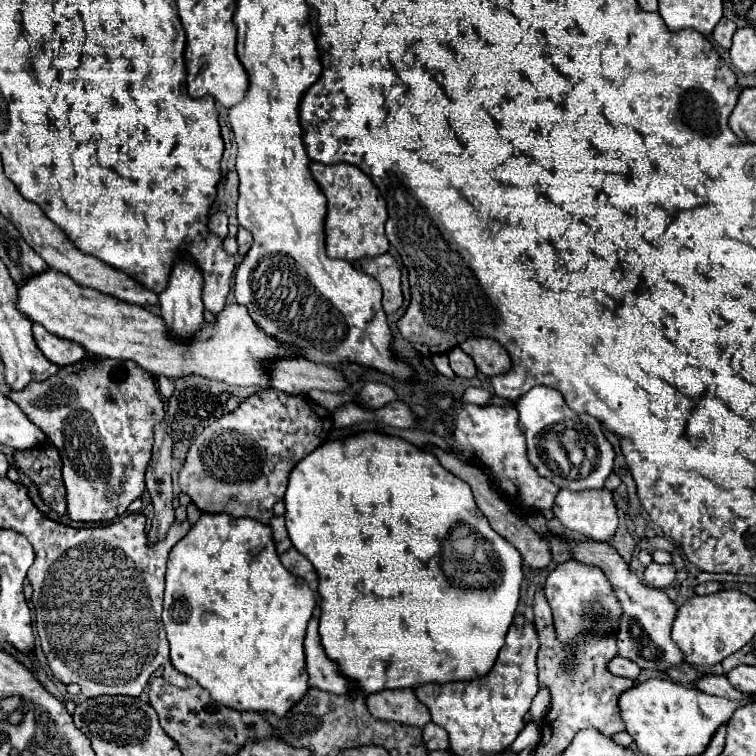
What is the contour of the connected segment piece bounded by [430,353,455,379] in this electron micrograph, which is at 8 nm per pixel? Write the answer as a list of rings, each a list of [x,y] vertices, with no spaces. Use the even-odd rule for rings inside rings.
[[[446,353],[433,355],[430,359],[440,374],[444,375],[447,378],[453,379],[455,377],[455,373],[452,371],[449,365],[449,360]]]

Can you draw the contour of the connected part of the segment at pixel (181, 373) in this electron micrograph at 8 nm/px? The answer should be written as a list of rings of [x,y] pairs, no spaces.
[[[48,269],[46,273],[28,279],[28,283],[18,289],[18,309],[34,323],[44,325],[50,333],[76,341],[94,355],[132,359],[148,373],[166,375],[168,379],[200,375],[228,385],[268,389],[272,383],[266,371],[268,363],[272,363],[272,359],[298,357],[290,351],[292,347],[284,347],[284,343],[268,339],[268,335],[264,335],[264,331],[252,323],[252,317],[244,305],[226,305],[216,315],[216,323],[202,323],[196,339],[186,345],[172,339],[172,333],[164,327],[160,315],[154,315],[140,305],[104,295],[96,289],[80,287],[76,281],[56,269]]]

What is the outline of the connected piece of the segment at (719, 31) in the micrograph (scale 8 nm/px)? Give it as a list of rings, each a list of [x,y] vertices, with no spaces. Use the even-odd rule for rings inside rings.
[[[722,17],[720,23],[716,25],[712,37],[714,37],[714,41],[716,41],[720,47],[730,49],[730,45],[732,45],[732,37],[734,37],[734,31],[736,31],[736,25],[734,25],[730,19]]]

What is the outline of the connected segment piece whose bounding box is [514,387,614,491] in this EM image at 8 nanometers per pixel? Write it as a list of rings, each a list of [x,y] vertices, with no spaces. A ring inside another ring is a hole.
[[[534,387],[534,389],[530,389],[526,395],[522,395],[520,401],[514,403],[514,407],[518,411],[520,429],[526,437],[528,461],[534,465],[538,475],[550,479],[556,487],[570,489],[570,491],[584,491],[584,489],[604,487],[604,481],[612,473],[614,449],[608,443],[608,439],[604,437],[602,429],[598,429],[598,425],[594,427],[592,417],[586,415],[586,421],[584,421],[582,415],[576,415],[570,407],[566,407],[564,397],[552,387]],[[570,421],[584,421],[586,429],[592,429],[592,449],[596,449],[596,471],[582,471],[582,469],[578,469],[578,467],[574,467],[566,461],[566,457],[564,457],[566,451],[560,445],[560,435],[564,433],[564,429],[570,429]],[[590,421],[592,421],[592,425],[590,425]]]

